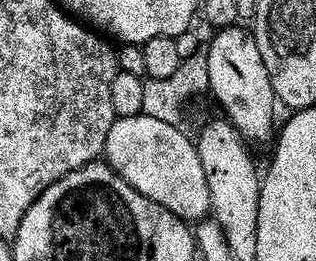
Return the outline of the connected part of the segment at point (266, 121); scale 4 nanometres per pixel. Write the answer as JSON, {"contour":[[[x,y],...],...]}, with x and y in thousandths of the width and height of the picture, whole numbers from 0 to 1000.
{"contour":[[[756,103],[699,107],[684,126],[687,142],[671,161],[655,161],[652,199],[661,226],[661,326],[668,364],[684,368],[690,398],[709,414],[706,444],[731,467],[775,544],[848,540],[867,525],[867,479],[861,494],[861,402],[877,398],[867,349],[854,333],[854,303],[842,287],[842,241],[829,241],[829,211],[816,211],[816,165],[797,146],[782,107]]]}

